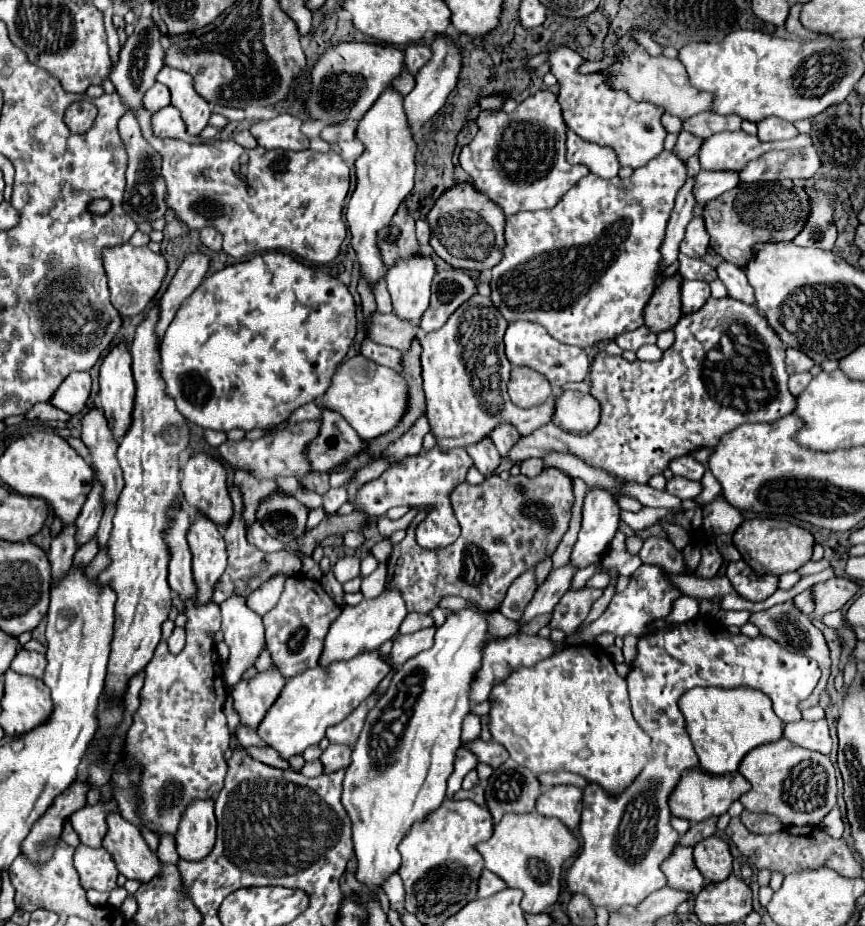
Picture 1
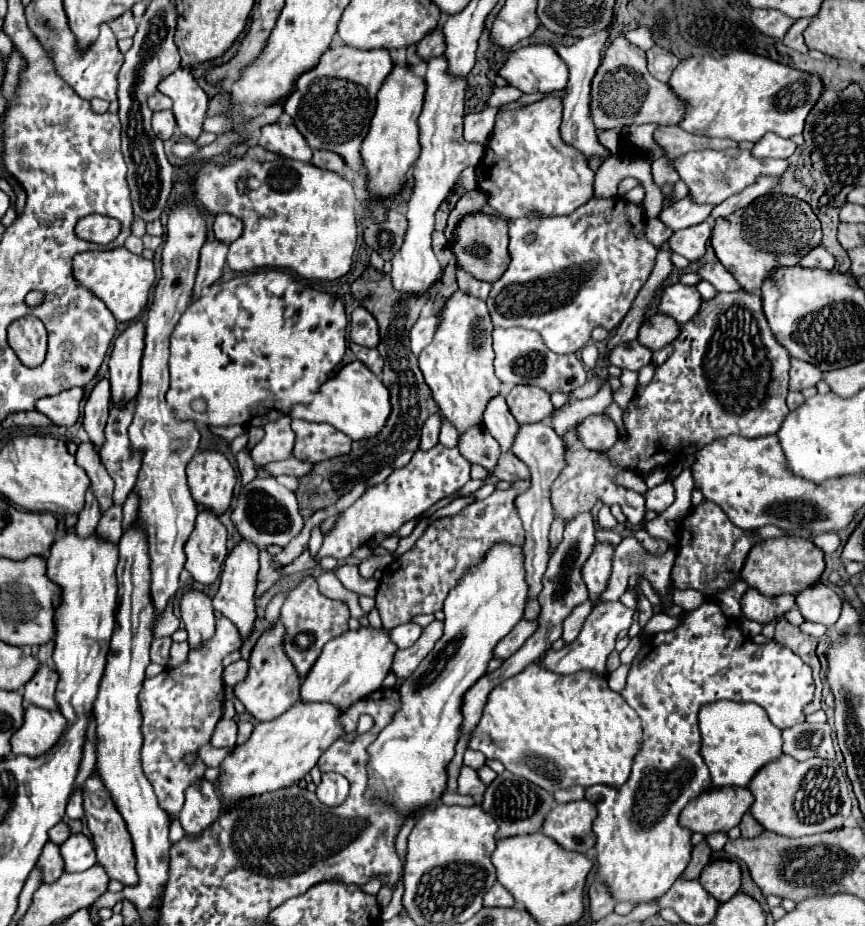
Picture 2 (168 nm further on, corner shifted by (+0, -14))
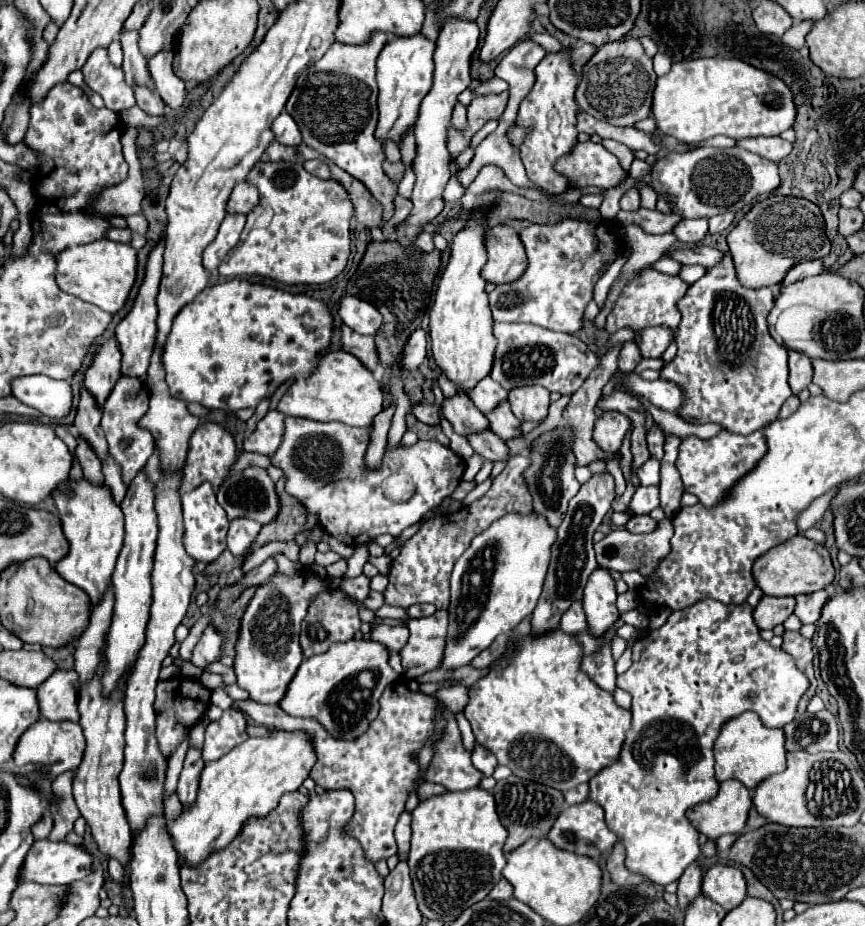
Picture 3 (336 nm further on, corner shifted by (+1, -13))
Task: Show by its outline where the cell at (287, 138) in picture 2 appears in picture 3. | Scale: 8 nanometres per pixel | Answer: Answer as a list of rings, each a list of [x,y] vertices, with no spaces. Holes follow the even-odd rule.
[[[286,110],[274,120],[274,134],[276,134],[276,140],[280,144],[284,144],[284,146],[298,146],[298,144],[302,144],[298,124],[294,122],[294,118]]]

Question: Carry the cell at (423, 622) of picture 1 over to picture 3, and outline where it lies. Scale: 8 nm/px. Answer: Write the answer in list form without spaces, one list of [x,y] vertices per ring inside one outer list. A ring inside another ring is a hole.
[[[380,624],[372,630],[370,640],[386,646],[390,652],[400,652],[408,642],[408,628],[406,626],[388,626]]]

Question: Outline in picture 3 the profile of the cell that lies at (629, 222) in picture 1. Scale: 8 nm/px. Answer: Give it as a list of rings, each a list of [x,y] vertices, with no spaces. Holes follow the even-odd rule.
[[[570,218],[554,226],[532,224],[524,228],[520,238],[526,246],[528,270],[520,280],[500,284],[490,292],[494,322],[530,322],[554,332],[576,334],[582,328],[584,308],[592,300],[598,270],[602,270],[604,264],[614,262],[622,250],[618,226],[616,220],[590,224]],[[540,236],[544,236],[546,242],[540,242]]]

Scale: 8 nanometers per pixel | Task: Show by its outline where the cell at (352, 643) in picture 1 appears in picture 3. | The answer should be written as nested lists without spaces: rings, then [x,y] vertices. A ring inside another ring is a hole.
[[[348,640],[330,646],[324,654],[320,656],[310,656],[300,664],[296,670],[294,678],[290,680],[290,686],[286,688],[286,698],[278,702],[278,706],[294,716],[294,718],[314,718],[318,720],[330,736],[334,738],[358,738],[364,734],[370,726],[370,722],[378,716],[378,698],[382,696],[384,688],[388,682],[394,682],[398,674],[388,666],[388,650],[372,640]],[[370,670],[374,674],[374,688],[372,690],[362,690],[356,682],[358,674]],[[338,690],[350,690],[350,696],[358,704],[358,712],[350,714],[336,702],[336,692]]]

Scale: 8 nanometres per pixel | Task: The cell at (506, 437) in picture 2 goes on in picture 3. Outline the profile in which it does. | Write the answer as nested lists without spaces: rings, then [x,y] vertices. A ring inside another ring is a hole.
[[[490,376],[482,378],[482,382],[478,382],[478,386],[474,386],[474,390],[470,390],[470,398],[482,412],[496,408],[502,400],[506,400],[506,396],[508,396],[508,392],[502,390],[502,386],[498,386],[498,382],[494,382]]]

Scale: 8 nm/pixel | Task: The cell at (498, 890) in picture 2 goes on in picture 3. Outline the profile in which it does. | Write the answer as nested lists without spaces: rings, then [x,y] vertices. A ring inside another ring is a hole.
[[[502,878],[502,880],[490,890],[490,898],[494,898],[494,900],[508,900],[508,898],[512,898],[512,886],[510,886],[510,882],[508,882],[506,878]]]

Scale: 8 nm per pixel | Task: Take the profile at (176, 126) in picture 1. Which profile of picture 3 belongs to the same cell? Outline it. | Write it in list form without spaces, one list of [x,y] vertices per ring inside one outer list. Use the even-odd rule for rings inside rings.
[[[134,88],[134,96],[136,96],[136,104],[152,116],[162,116],[164,114],[164,102],[162,98],[158,98],[156,92],[150,92],[146,88]]]

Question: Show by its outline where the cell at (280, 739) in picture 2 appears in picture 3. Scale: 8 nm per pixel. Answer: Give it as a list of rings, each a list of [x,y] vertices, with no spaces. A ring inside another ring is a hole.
[[[272,730],[270,738],[248,738],[220,760],[208,762],[200,774],[194,806],[182,806],[178,818],[166,820],[166,832],[174,842],[180,866],[202,864],[210,854],[224,850],[248,818],[266,818],[278,806],[282,794],[302,786],[314,762],[316,754],[306,734],[282,730]]]

